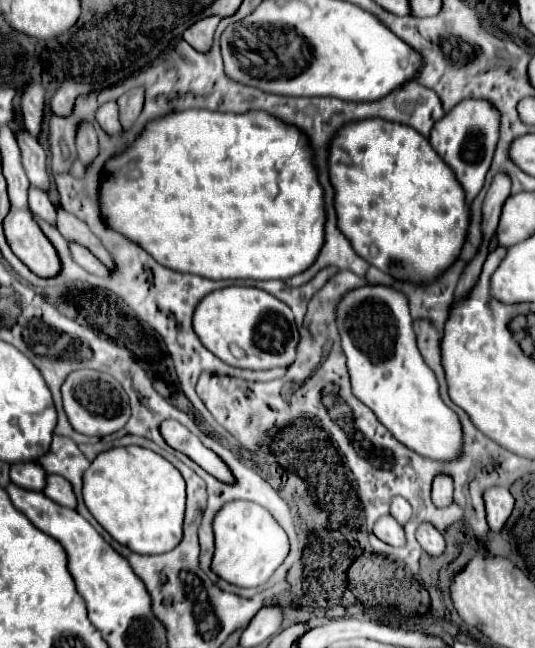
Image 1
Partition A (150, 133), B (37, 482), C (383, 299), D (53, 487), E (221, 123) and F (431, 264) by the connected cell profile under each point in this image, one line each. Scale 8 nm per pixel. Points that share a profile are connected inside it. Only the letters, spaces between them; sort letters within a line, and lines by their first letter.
A E
B
C
D
F

